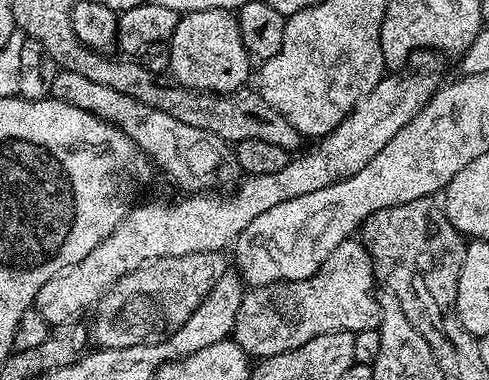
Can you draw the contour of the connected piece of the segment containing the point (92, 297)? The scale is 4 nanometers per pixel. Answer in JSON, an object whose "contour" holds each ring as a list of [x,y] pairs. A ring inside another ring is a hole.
{"contour":[[[425,50],[416,53],[414,60],[424,65],[421,68],[409,67],[399,74],[384,75],[378,86],[374,86],[374,90],[370,90],[358,106],[354,106],[354,110],[334,131],[315,141],[316,148],[293,155],[288,164],[278,170],[278,174],[241,179],[236,192],[229,196],[184,194],[180,196],[181,200],[168,205],[137,203],[110,234],[110,238],[98,242],[98,246],[94,246],[82,262],[54,274],[54,278],[38,290],[34,305],[38,314],[42,314],[50,326],[80,320],[84,311],[87,313],[95,309],[100,297],[115,280],[121,280],[126,273],[138,270],[143,264],[182,254],[223,253],[224,247],[228,248],[240,232],[246,230],[254,218],[258,218],[258,214],[266,214],[266,210],[278,206],[278,202],[286,202],[302,194],[314,194],[314,190],[322,190],[358,174],[358,170],[362,170],[362,166],[366,166],[366,162],[370,162],[370,158],[374,158],[374,154],[378,154],[378,150],[382,150],[382,146],[386,146],[386,142],[390,142],[390,138],[394,138],[394,134],[398,134],[398,130],[402,130],[402,126],[406,126],[441,87],[442,79],[436,73],[441,57]]]}

